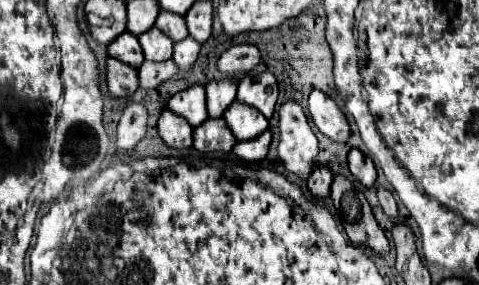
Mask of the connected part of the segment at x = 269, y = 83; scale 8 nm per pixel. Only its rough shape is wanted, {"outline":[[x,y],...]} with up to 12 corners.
{"outline":[[269,72],[239,82],[237,100],[269,120],[277,80]]}

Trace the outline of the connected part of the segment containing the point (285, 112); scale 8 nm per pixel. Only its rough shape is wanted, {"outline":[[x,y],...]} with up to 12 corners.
{"outline":[[279,108],[279,158],[295,176],[309,178],[317,138],[303,108]]}

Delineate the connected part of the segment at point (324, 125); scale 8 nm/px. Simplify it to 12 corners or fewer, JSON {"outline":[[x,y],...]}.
{"outline":[[309,94],[313,124],[333,142],[347,142],[351,130],[335,100]]}

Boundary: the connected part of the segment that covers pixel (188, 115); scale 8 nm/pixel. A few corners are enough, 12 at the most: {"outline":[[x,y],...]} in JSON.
{"outline":[[191,86],[175,94],[167,108],[193,128],[207,116],[205,88]]}

